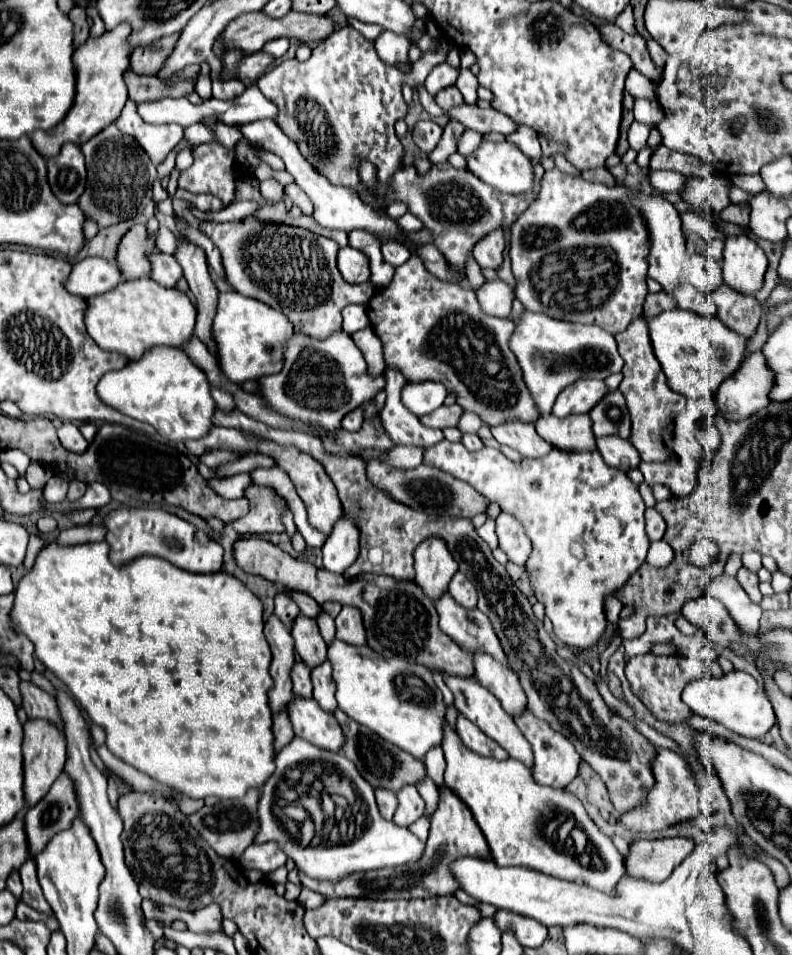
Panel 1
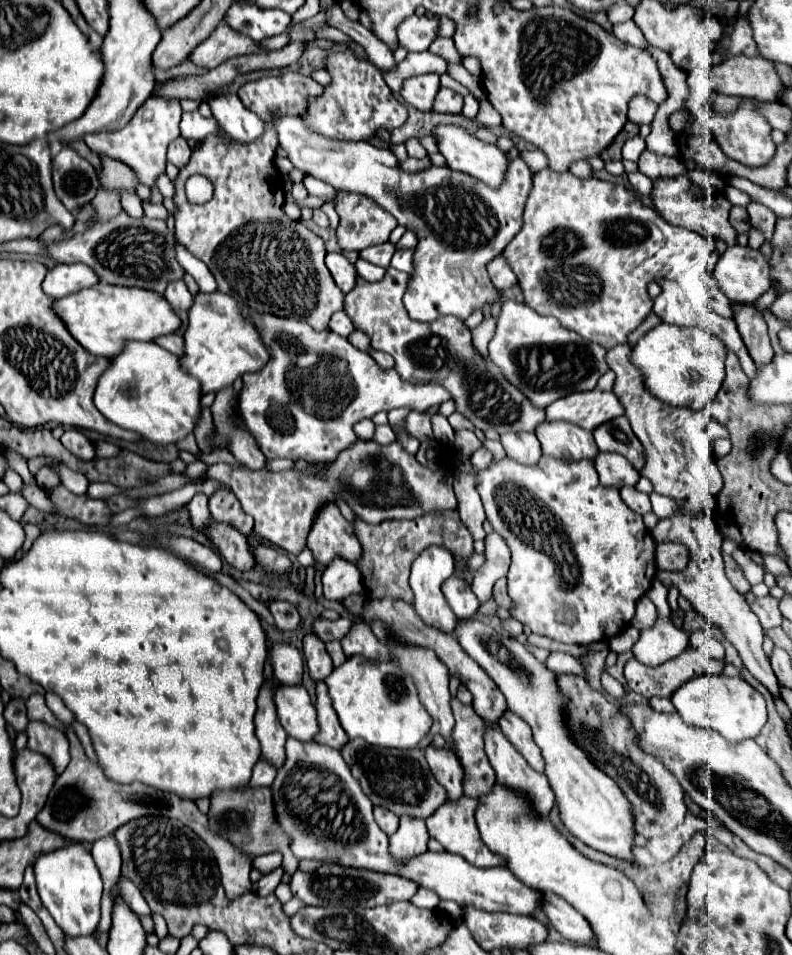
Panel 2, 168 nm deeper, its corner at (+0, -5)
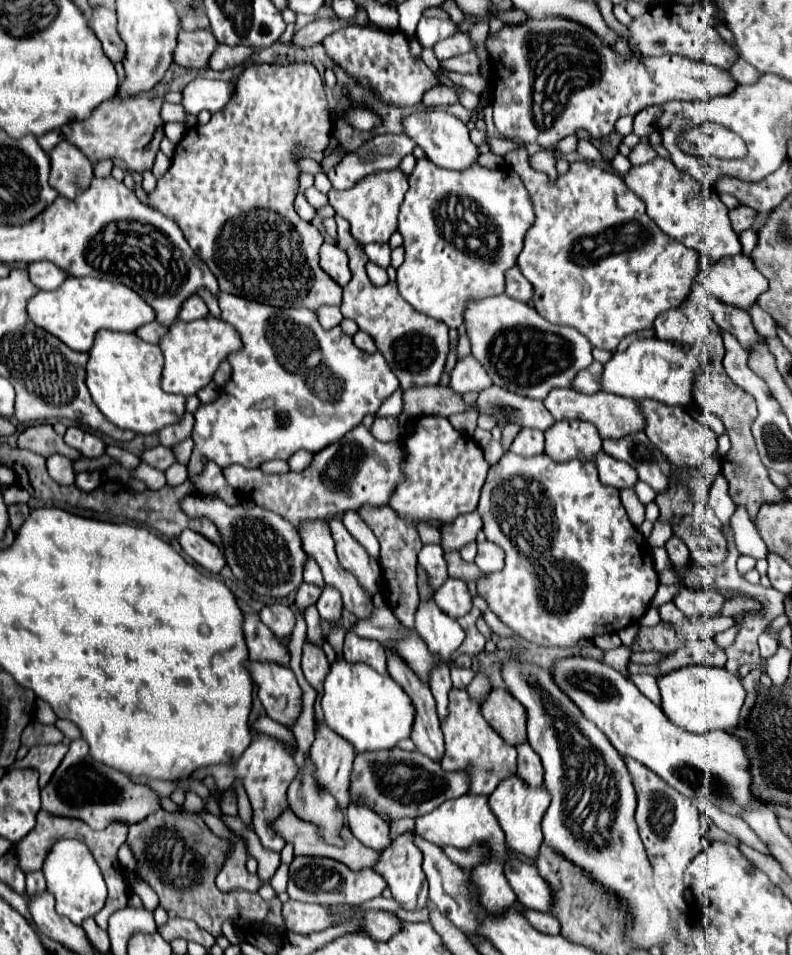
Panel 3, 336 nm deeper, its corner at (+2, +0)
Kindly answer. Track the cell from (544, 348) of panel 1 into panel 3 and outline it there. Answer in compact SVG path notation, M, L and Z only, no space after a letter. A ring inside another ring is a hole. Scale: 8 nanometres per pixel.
M507 295L467 301L463 319L473 357L483 365L495 385L511 393L545 399L555 387L571 387L573 377L593 363L593 347L581 333L545 321L533 305Z

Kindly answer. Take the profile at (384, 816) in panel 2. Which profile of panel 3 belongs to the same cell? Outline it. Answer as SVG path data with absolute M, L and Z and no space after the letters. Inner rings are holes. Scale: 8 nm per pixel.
M351 803L347 809L347 825L349 825L351 833L363 845L367 845L379 853L383 849L387 849L393 841L389 825L385 825L385 821L381 821L381 817L377 817L377 813L371 811L369 807Z

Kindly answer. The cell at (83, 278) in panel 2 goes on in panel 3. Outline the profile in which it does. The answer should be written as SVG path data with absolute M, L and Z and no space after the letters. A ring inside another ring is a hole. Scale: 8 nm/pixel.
M37 261L37 263L29 263L27 265L27 273L29 273L29 279L31 283L37 287L37 289L45 289L45 291L51 291L51 289L57 289L63 281L65 281L65 273L61 273L61 269L57 269L53 263L49 261Z

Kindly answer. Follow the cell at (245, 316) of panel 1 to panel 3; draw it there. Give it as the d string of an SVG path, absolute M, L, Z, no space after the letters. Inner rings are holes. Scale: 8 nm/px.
M209 315L205 317L205 321L191 321L191 323L177 321L167 329L165 337L161 337L159 347L165 357L161 389L165 393L189 397L195 395L199 389L203 389L207 383L211 383L219 363L227 359L231 351L241 349L241 339L239 333L229 323Z

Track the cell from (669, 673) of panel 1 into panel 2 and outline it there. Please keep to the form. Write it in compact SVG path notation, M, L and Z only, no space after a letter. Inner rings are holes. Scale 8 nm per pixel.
M687 650L683 654L679 654L677 658L673 660L667 660L665 664L659 664L659 666L645 666L641 664L637 658L631 658L627 664L625 664L625 678L627 678L627 686L641 694L643 698L653 698L653 696L663 696L663 698L671 698L675 694L675 690L679 686L683 686L685 682L697 678L697 676L703 676L703 674L721 674L723 672L723 662L721 660L713 660L709 656L703 656L695 650Z

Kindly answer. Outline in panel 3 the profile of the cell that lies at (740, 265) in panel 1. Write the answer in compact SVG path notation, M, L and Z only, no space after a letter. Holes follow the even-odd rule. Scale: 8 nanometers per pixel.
M739 253L737 257L725 257L725 261L717 261L717 265L709 267L705 289L725 305L749 309L757 297L767 291L767 281L757 273L749 257Z

